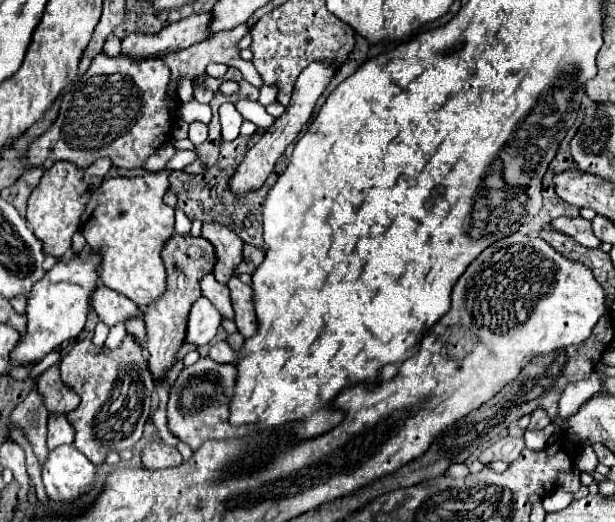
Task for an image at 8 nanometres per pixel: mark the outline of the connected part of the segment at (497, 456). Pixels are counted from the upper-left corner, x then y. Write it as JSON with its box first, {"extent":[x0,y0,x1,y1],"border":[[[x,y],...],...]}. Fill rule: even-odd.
{"extent":[479,437,525,463],"border":[[[503,437],[495,443],[491,443],[481,455],[479,461],[481,463],[491,463],[491,461],[505,461],[511,463],[521,455],[525,441],[523,439],[515,439],[515,437]]]}

